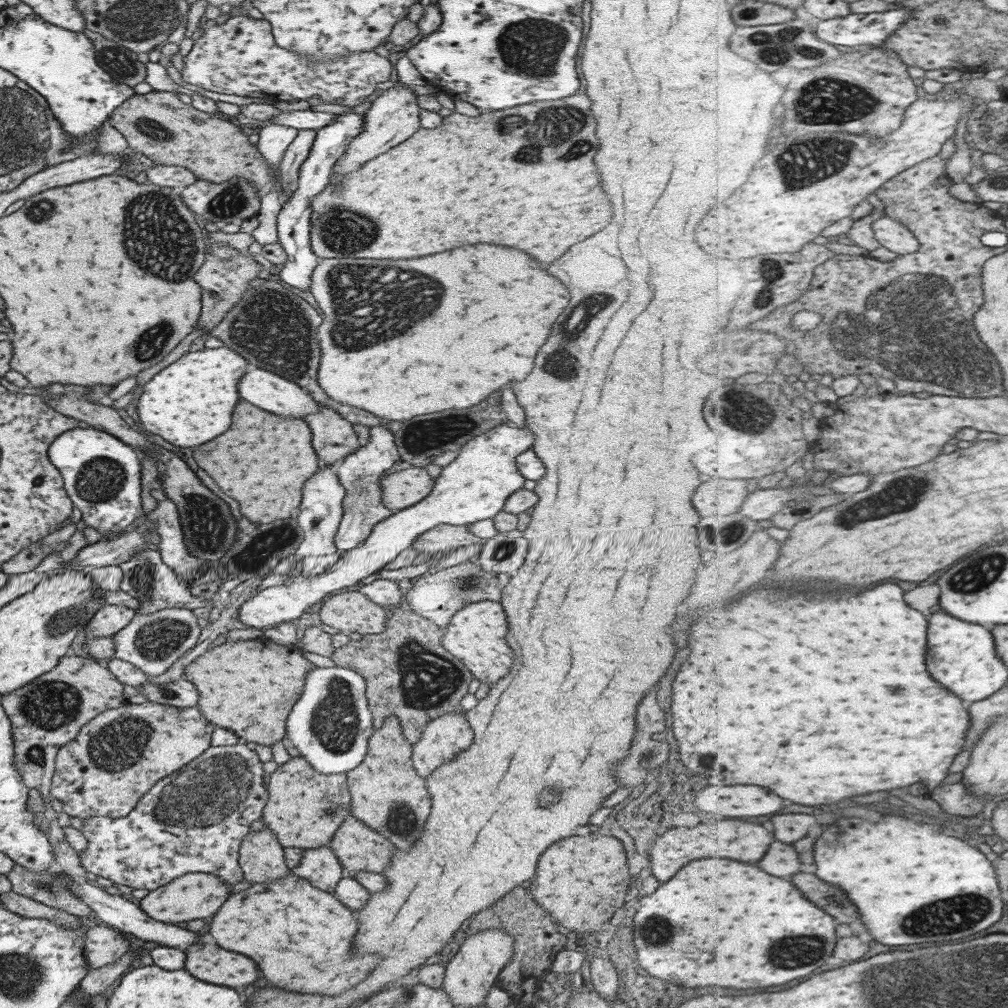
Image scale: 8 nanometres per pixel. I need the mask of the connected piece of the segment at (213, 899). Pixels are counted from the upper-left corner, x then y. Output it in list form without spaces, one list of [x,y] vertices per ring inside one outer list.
[[[189,872],[170,880],[167,884],[149,891],[147,895],[139,899],[138,908],[149,918],[160,923],[182,924],[184,922],[207,918],[217,912],[221,902],[227,898],[227,884],[205,872]]]

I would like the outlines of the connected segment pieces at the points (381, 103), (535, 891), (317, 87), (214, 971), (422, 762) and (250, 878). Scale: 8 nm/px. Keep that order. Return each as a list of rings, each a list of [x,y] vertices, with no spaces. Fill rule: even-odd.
[[[396,82],[396,85],[383,90],[371,103],[370,107],[362,116],[363,127],[361,133],[355,135],[347,146],[345,152],[334,162],[332,166],[333,172],[337,176],[347,176],[355,170],[359,170],[359,166],[371,158],[375,158],[377,154],[387,152],[389,148],[397,146],[399,142],[403,142],[405,138],[409,138],[420,127],[419,123],[420,108],[417,106],[417,98],[409,88]]]
[[[593,831],[585,836],[571,836],[559,840],[557,844],[551,844],[541,854],[541,860],[535,866],[535,878],[527,889],[534,902],[543,910],[547,910],[549,916],[557,920],[563,928],[576,934],[593,933],[598,936],[601,934],[601,924],[605,924],[613,916],[613,912],[623,904],[627,884],[629,870],[625,866],[625,852],[621,842],[617,838],[597,838]]]
[[[233,15],[222,24],[215,24],[213,19],[203,20],[200,29],[203,33],[182,58],[180,76],[185,84],[209,92],[264,98],[272,102],[306,100],[355,106],[373,94],[379,82],[385,82],[391,76],[391,62],[372,50],[313,61],[307,55],[281,48],[275,44],[272,28],[265,19]]]
[[[199,944],[197,948],[189,948],[185,956],[185,970],[209,984],[239,988],[259,978],[253,960],[237,952],[227,952],[215,944]]]
[[[449,712],[437,716],[437,720],[427,722],[425,736],[421,732],[419,740],[411,745],[411,764],[423,779],[441,764],[451,762],[459,752],[463,752],[473,740],[473,731],[464,715]]]
[[[267,828],[245,834],[238,848],[238,865],[242,879],[249,884],[273,882],[291,873],[284,862],[282,846]]]

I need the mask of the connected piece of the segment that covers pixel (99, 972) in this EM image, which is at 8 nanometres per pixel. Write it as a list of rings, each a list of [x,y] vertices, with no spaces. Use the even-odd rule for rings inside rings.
[[[130,948],[115,962],[107,964],[107,966],[101,966],[95,971],[89,970],[88,973],[79,982],[79,990],[85,994],[85,996],[95,996],[99,992],[103,992],[109,982],[118,979],[121,976],[121,972],[128,971],[128,966],[133,959],[133,953]]]

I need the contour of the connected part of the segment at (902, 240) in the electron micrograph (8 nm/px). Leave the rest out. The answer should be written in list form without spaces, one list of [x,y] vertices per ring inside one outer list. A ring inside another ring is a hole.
[[[886,215],[879,217],[872,228],[873,238],[883,247],[898,255],[917,252],[920,249],[917,236],[903,222],[895,218]]]

